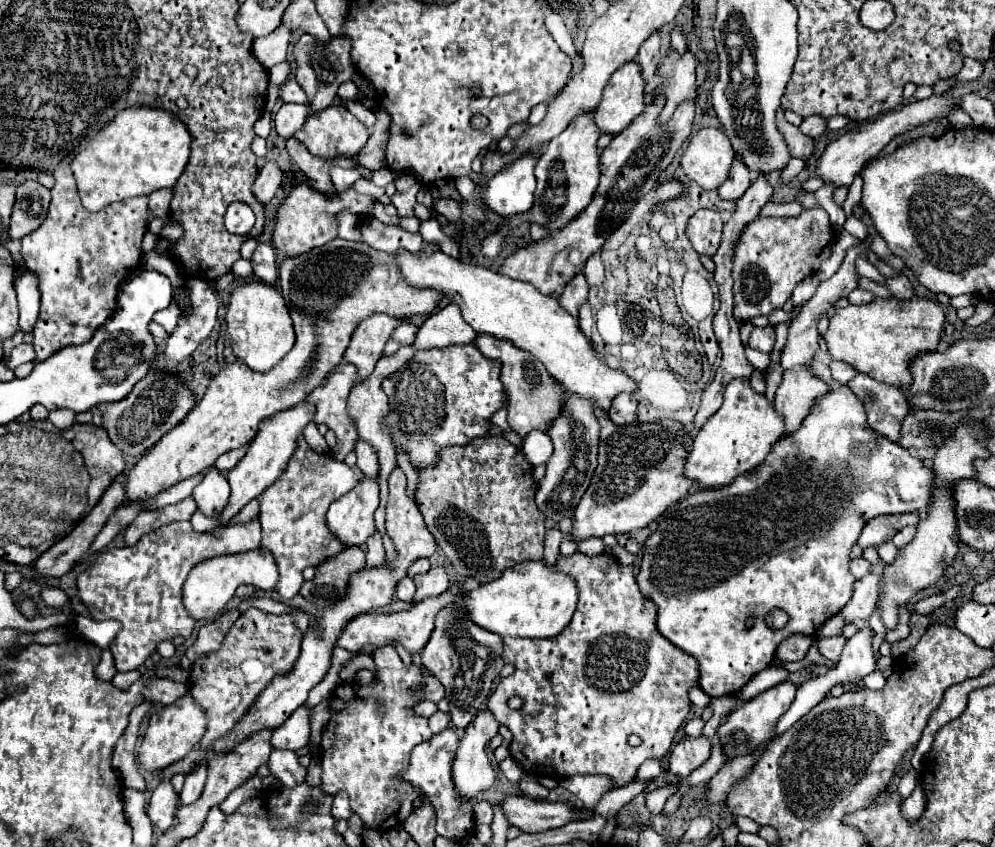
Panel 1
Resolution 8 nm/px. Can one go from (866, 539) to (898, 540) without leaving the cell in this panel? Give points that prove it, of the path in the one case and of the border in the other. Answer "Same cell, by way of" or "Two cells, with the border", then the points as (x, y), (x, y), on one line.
Two cells, with the border (891, 541), (891, 538), (893, 538), (893, 536), (895, 536), (895, 534), (897, 534), (899, 530), (902, 530), (904, 527), (910, 525), (916, 525)

